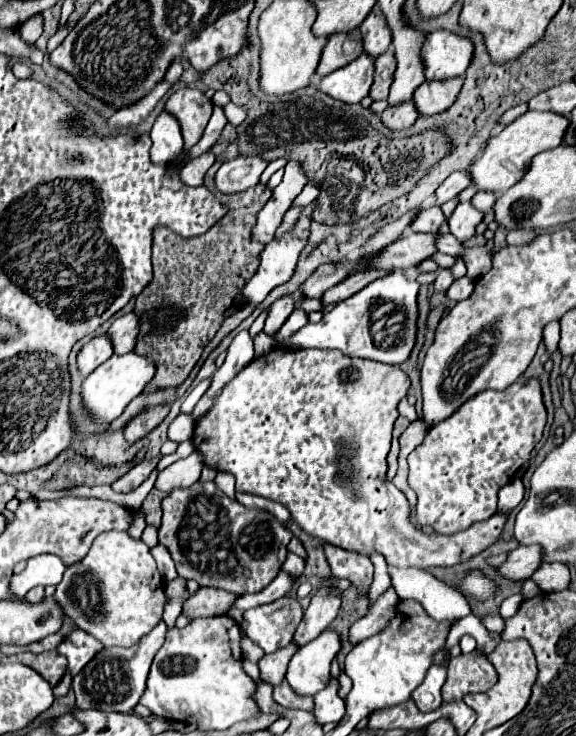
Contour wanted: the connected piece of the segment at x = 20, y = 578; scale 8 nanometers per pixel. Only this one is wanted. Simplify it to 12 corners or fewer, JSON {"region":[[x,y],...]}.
{"region":[[35,556],[9,580],[17,598],[35,586],[57,586],[65,566],[57,556]]}

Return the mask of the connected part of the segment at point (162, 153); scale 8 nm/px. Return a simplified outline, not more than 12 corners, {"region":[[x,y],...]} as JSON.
{"region":[[161,112],[151,128],[151,160],[169,164],[183,152],[179,122]]}

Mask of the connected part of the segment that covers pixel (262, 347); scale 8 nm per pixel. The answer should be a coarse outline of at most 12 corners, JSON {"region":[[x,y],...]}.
{"region":[[263,331],[255,336],[254,358],[267,354],[277,342]]}

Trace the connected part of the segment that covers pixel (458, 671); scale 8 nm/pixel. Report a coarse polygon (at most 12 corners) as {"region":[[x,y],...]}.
{"region":[[479,650],[449,660],[443,700],[489,690],[495,668]]}

